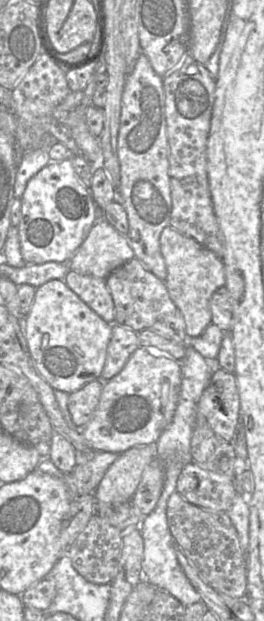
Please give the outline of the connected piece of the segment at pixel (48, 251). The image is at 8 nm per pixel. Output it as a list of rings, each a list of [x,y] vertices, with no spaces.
[[[72,158],[51,161],[27,183],[18,225],[20,250],[26,264],[49,261],[68,263],[98,220],[98,207],[91,193],[79,180]]]

